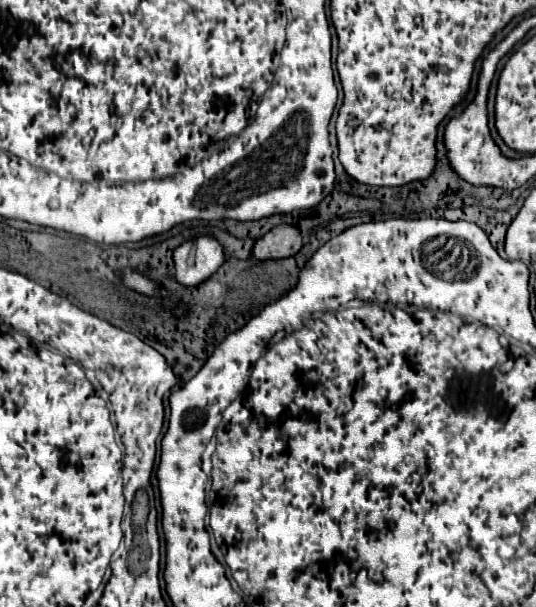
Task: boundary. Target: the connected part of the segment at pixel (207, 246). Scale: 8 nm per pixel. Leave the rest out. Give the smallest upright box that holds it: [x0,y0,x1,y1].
[174,237,224,287]

